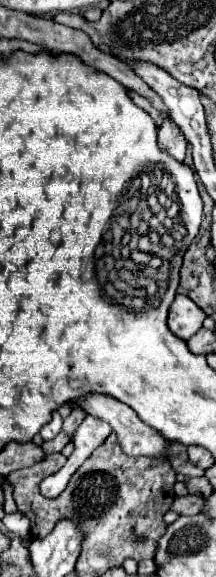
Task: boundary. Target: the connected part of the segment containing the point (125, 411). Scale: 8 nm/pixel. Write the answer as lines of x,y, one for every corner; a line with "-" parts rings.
88,393
88,395
82,395
78,399
74,399
72,403
68,403
72,409
82,409
102,421
106,421
112,431
118,435
118,443
122,447
122,451
130,457
142,457
142,455
148,455
148,457
166,457
168,459
168,453
166,453
166,439
160,437
160,433
156,433
156,429
144,425
136,413
132,409
128,409
128,405
120,403
120,401
114,401
114,397
108,397
104,393

